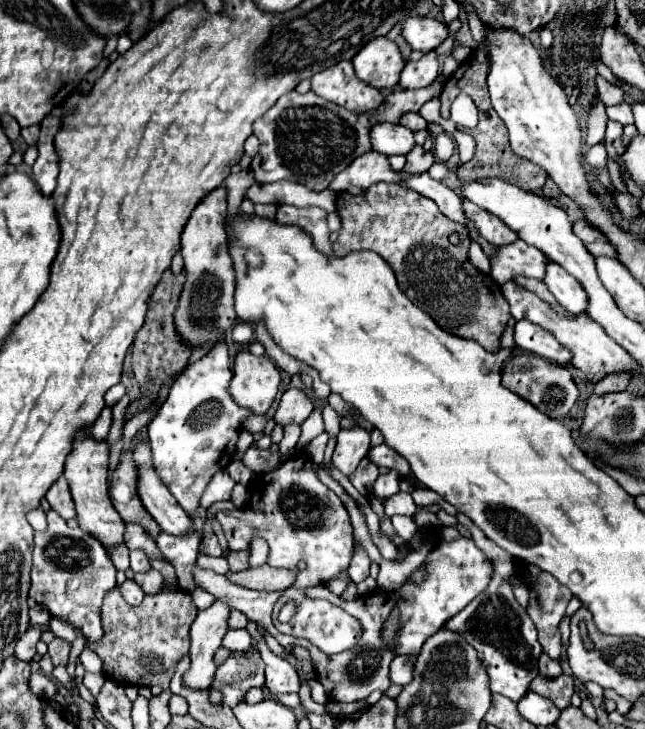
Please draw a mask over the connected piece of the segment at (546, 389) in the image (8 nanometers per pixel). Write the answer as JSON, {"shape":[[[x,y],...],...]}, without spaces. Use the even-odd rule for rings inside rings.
{"shape":[[[531,353],[513,355],[505,363],[505,367],[503,367],[503,385],[507,389],[511,389],[513,393],[517,393],[519,397],[533,403],[541,413],[545,413],[547,417],[553,417],[553,419],[563,419],[571,411],[573,403],[579,397],[577,385],[573,381],[571,373],[563,365],[547,361],[547,359],[531,355]]]}

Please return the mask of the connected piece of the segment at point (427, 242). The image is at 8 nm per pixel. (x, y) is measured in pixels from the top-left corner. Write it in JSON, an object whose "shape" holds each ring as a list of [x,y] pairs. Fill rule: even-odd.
{"shape":[[[377,183],[363,195],[339,193],[337,213],[341,217],[341,229],[333,243],[335,255],[347,255],[355,249],[379,253],[395,271],[401,291],[431,315],[439,327],[457,337],[473,339],[491,353],[499,351],[499,337],[511,317],[509,303],[501,287],[467,261],[471,239],[463,223],[447,219],[429,197],[397,183]],[[453,231],[461,233],[459,247],[449,243]]]}

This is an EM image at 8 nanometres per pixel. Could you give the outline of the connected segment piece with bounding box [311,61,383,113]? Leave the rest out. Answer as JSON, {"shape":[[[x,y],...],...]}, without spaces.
{"shape":[[[341,61],[329,67],[329,71],[321,71],[311,77],[311,91],[319,97],[337,103],[345,109],[363,113],[381,105],[383,95],[379,89],[361,83],[355,73],[351,61]]]}

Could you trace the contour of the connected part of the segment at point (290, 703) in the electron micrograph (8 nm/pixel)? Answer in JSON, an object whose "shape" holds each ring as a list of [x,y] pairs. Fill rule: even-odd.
{"shape":[[[285,693],[285,695],[271,695],[273,699],[277,699],[281,705],[289,707],[289,709],[297,709],[301,703],[299,703],[299,695],[297,693]]]}

